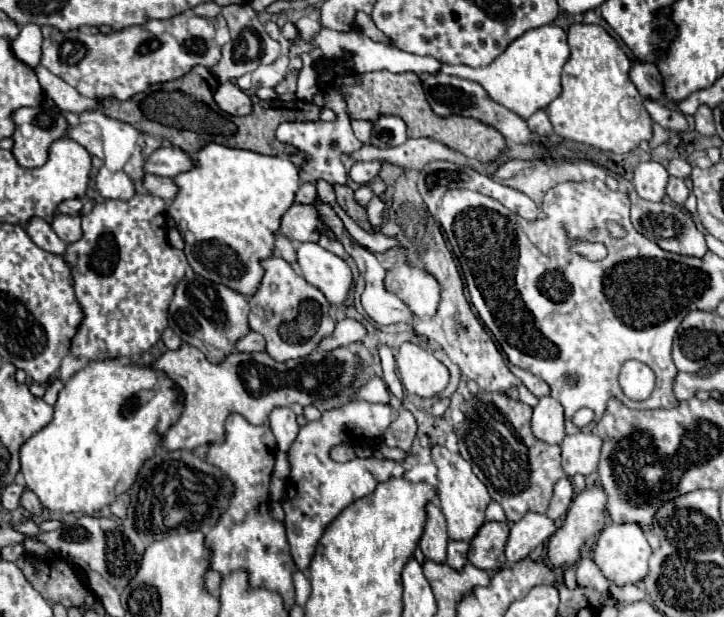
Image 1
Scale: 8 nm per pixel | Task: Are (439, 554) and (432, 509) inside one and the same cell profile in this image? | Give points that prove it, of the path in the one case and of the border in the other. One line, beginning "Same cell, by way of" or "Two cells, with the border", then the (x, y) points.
Same cell, by way of (439, 532)

